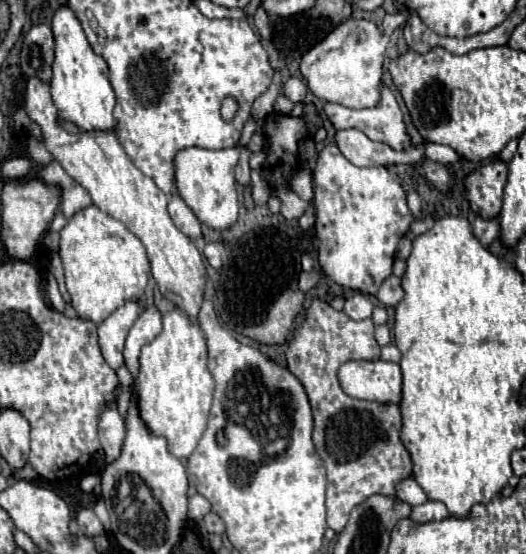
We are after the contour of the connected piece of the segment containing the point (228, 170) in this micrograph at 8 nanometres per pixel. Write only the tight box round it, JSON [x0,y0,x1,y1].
[174,117,256,229]

